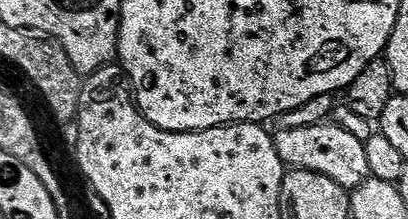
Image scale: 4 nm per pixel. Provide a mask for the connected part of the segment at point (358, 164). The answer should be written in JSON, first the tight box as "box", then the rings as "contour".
{"box":[274,123,370,189],"contour":[[[315,123],[312,127],[295,127],[274,136],[275,148],[288,168],[300,171],[316,171],[318,175],[337,181],[348,189],[362,188],[370,176],[366,157],[366,142],[351,131],[335,123]]]}

